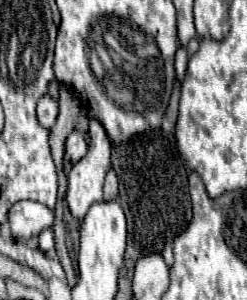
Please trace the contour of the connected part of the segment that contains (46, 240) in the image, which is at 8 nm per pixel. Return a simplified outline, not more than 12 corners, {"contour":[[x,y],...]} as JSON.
{"contour":[[53,229],[39,235],[39,247],[49,257],[55,257]]}

